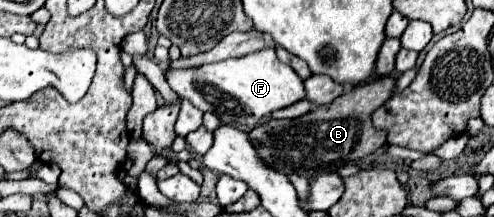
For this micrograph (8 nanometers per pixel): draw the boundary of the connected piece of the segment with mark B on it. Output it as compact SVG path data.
M379 78L373 84L355 86L343 96L335 98L329 106L315 108L293 120L275 120L267 118L261 126L249 132L251 140L257 140L259 158L273 170L283 174L299 174L313 178L319 174L333 174L337 168L353 164L385 144L385 132L375 130L369 122L369 116L375 108L383 106L391 96L395 78Z

